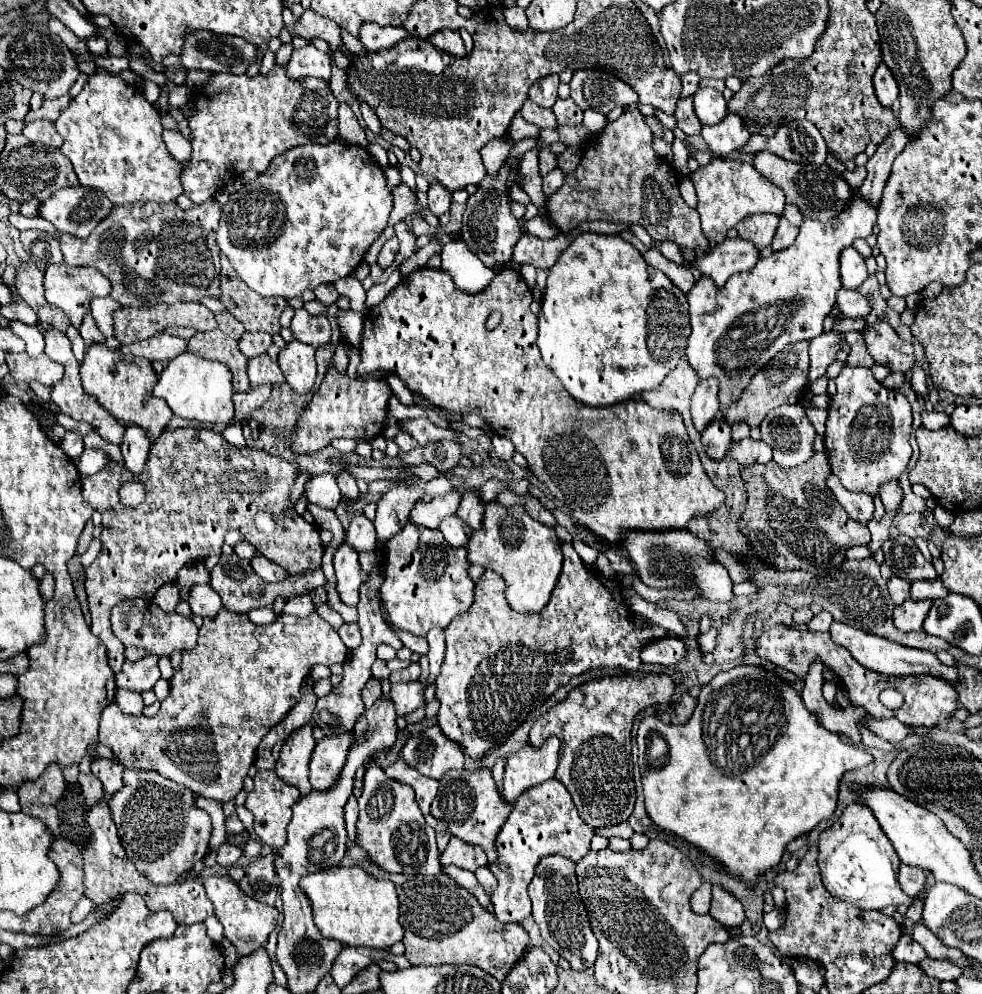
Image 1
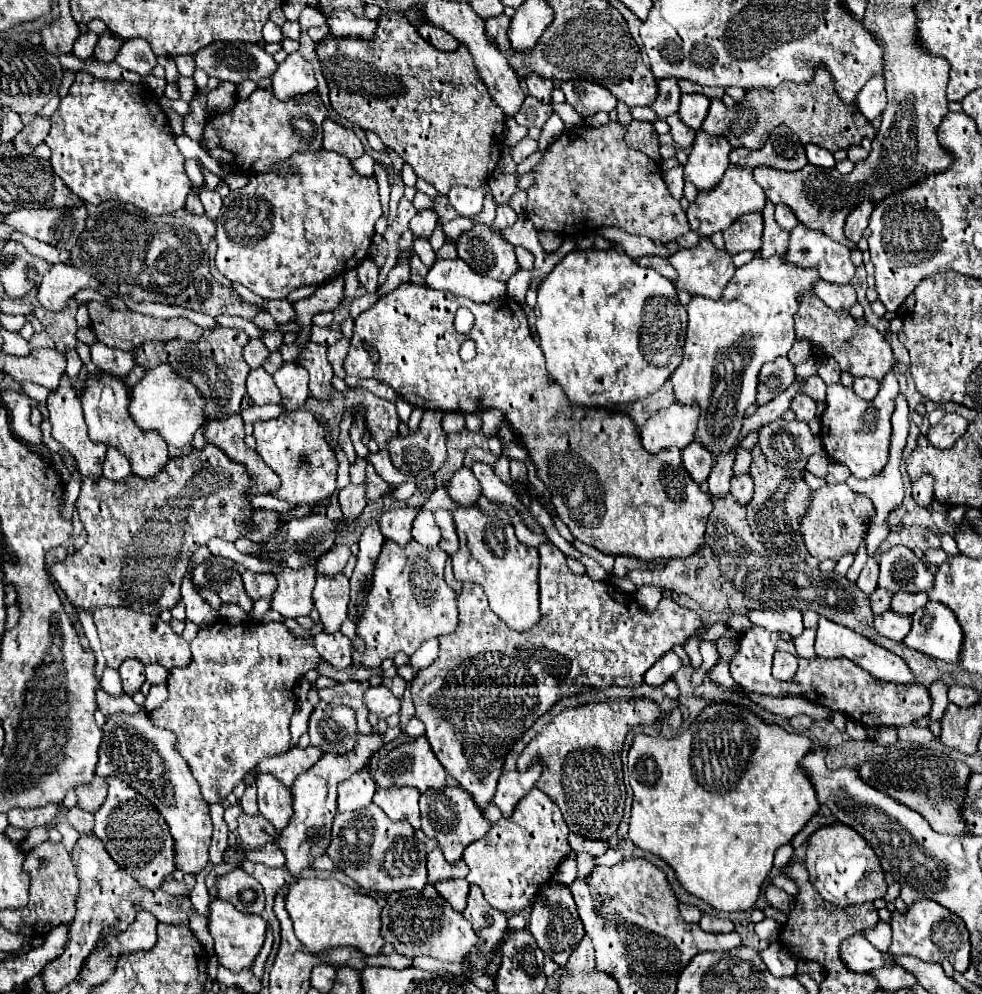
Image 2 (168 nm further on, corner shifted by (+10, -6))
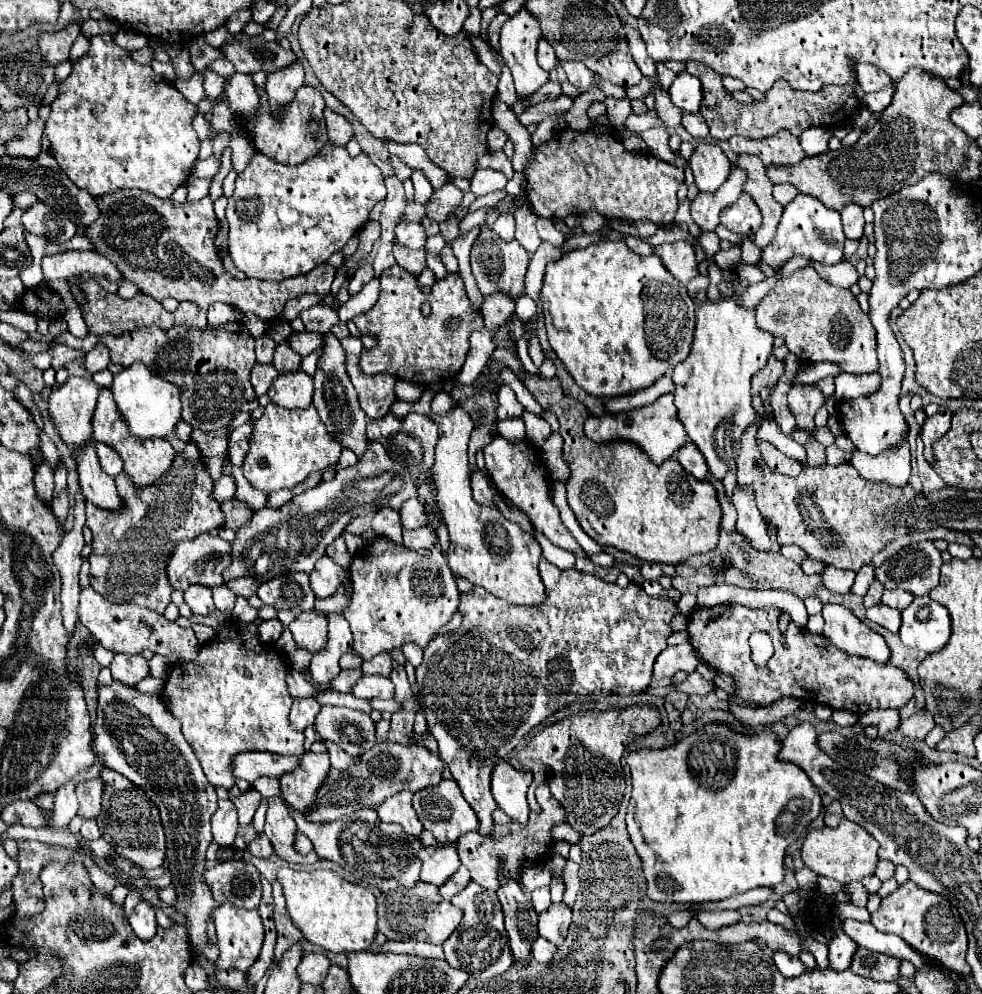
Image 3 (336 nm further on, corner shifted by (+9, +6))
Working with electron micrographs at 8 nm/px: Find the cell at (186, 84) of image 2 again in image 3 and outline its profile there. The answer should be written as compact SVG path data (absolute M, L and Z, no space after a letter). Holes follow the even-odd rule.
M217 73L203 75L203 87L205 87L205 93L209 99L217 99L223 93L223 83L225 83L225 77L221 77Z

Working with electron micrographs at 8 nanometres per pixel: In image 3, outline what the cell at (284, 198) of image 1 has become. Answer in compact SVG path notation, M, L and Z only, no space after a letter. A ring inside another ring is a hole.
M327 143L305 163L293 167L255 153L237 177L227 205L227 249L233 265L247 277L267 281L305 275L341 251L369 221L371 209L381 199L385 199L383 175L365 153L351 157L345 147ZM251 197L259 201L259 207L239 207L239 199Z

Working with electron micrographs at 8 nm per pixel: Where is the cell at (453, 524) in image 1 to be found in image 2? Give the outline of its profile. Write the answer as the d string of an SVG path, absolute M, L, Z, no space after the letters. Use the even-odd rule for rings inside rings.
M430 511L418 513L414 519L414 529L412 529L412 539L418 541L424 547L436 547L440 539L440 529L434 521L434 515Z

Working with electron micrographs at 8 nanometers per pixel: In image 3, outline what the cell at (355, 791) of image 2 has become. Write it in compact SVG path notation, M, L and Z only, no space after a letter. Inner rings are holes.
M327 743L327 751L329 751L329 755L331 755L331 767L333 767L333 769L345 771L345 769L349 769L349 767L353 767L353 765L359 763L359 757L347 755L343 749L335 747L333 743Z

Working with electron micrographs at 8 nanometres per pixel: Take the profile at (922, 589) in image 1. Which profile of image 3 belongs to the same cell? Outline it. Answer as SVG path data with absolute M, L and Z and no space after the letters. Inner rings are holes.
M887 589L883 593L883 599L881 599L887 607L895 607L895 609L905 609L911 601L913 601L913 593L911 591L905 591L905 589Z

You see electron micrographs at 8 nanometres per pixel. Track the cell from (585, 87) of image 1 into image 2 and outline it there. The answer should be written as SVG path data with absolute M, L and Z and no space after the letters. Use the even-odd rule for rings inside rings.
M574 79L574 81L564 81L562 91L566 93L566 101L576 109L578 115L588 117L598 111L614 111L616 109L616 97L600 87L598 83Z

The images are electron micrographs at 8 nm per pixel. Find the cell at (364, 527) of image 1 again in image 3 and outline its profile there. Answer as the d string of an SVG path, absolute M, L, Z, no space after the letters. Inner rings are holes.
M323 555L311 573L311 589L317 595L317 599L325 599L335 593L339 583L345 577L345 569L339 567L329 555Z

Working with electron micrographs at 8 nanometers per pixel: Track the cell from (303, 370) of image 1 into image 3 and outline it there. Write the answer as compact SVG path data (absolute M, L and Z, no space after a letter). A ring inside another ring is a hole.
M301 369L279 373L275 383L271 385L269 397L273 403L287 409L293 409L293 407L307 409L313 397L313 379Z

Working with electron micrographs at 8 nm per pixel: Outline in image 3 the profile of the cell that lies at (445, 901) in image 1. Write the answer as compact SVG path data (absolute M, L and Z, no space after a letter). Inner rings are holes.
M417 883L415 887L397 887L395 891L383 893L377 899L379 923L377 929L393 941L427 941L441 945L449 939L449 935L459 927L463 919L463 911L457 909L451 901L445 901L439 895L439 887L431 883Z

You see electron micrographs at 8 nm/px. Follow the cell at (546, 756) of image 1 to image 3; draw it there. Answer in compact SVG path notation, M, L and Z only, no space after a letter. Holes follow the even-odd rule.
M499 761L491 775L491 793L497 805L519 823L527 823L527 789L531 781L531 771L517 771L507 761Z

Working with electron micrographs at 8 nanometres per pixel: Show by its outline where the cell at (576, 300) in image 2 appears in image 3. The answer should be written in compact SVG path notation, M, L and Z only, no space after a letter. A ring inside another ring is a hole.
M601 241L597 245L589 245L585 249L573 249L567 251L559 261L553 261L547 265L545 277L543 277L543 289L541 289L541 301L543 301L543 317L545 317L545 331L549 337L549 345L551 349L557 353L557 357L561 359L561 363L565 365L567 373L577 381L577 385L581 389L585 389L587 393L595 395L595 397L619 397L619 395L629 395L629 393L637 393L649 385L653 385L659 377L667 375L673 371L673 367L677 363L681 363L687 355L689 355L689 347L691 347L691 335L695 329L695 303L691 301L691 297L687 295L687 289L683 283L679 283L663 265L663 261L655 255L651 257L639 257L635 255L629 247L625 247L625 243L621 241Z

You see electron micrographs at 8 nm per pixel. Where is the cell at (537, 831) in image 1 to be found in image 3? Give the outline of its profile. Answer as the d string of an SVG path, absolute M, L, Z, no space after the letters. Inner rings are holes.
M537 787L537 803L541 811L529 811L527 825L511 821L509 825L495 825L489 835L471 831L457 839L455 847L459 851L459 859L471 871L471 879L475 883L479 883L485 889L497 891L503 885L503 881L521 883L521 875L525 869L547 863L549 849L553 843L551 829L565 821L565 811L561 803L551 795L549 787Z

